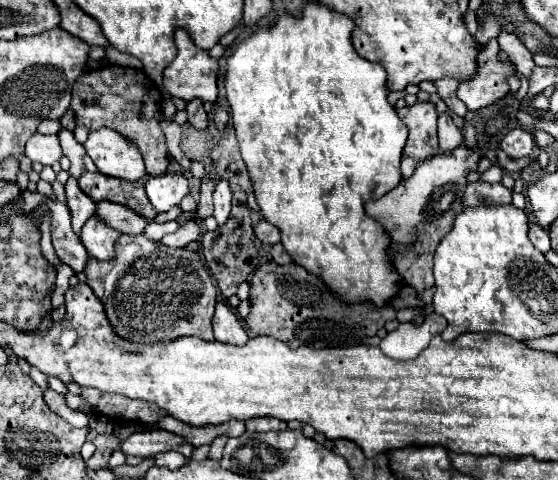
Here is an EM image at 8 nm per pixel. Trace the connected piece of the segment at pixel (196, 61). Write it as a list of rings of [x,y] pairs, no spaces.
[[[178,28],[174,32],[174,42],[176,42],[176,48],[178,48],[178,54],[176,58],[172,60],[172,64],[164,70],[164,88],[172,94],[172,96],[178,96],[186,102],[194,100],[194,98],[200,98],[202,102],[216,102],[218,98],[218,88],[216,88],[216,72],[218,72],[218,60],[210,58],[206,50],[200,50],[194,46],[194,42],[190,40],[188,32]]]

